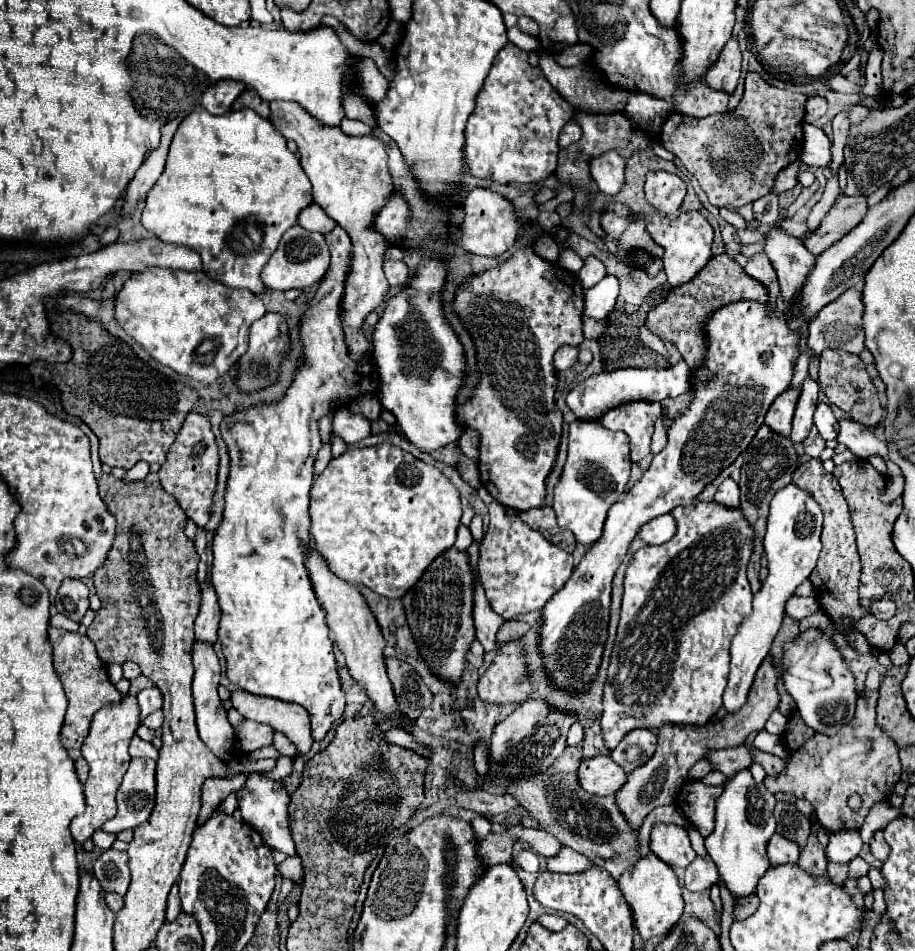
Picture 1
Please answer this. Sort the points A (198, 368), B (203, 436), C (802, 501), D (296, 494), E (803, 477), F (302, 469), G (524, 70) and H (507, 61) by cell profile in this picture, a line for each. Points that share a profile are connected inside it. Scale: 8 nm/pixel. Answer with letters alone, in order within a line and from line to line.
A
B
C
D F
E
G H

